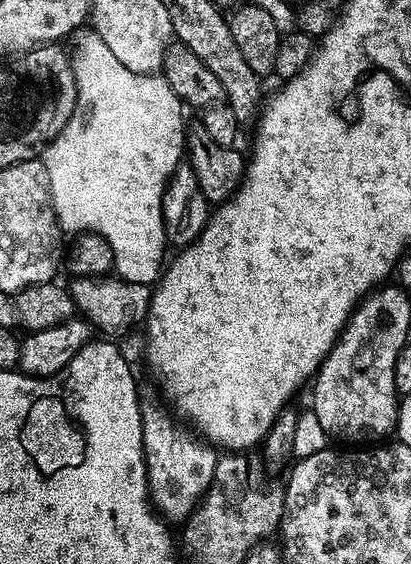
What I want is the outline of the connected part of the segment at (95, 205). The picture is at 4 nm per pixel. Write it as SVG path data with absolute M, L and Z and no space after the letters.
M88 27L75 34L76 51L71 54L72 69L76 76L76 106L59 135L52 140L52 144L44 150L42 160L46 167L48 176L48 190L52 192L52 205L56 208L56 220L60 222L61 230L72 232L72 235L81 231L95 231L104 237L106 243L113 251L113 263L115 276L130 283L146 284L151 286L161 276L162 264L160 260L164 257L166 250L166 238L164 236L164 212L162 211L162 199L164 188L172 177L172 172L177 165L181 164L186 149L186 120L184 121L185 106L179 95L168 86L168 82L160 75L149 75L147 73L135 73L130 67L122 67L120 60L110 52L110 47L102 43L102 39L96 33L95 28Z

